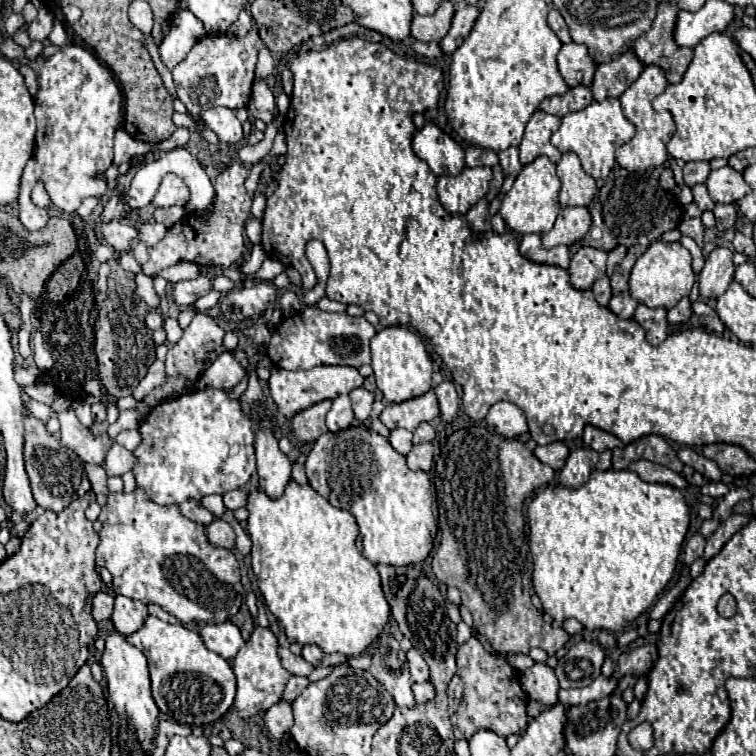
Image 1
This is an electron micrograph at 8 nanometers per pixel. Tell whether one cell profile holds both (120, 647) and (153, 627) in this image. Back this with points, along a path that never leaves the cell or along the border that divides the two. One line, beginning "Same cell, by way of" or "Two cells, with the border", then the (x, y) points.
Two cells, with the border (127, 637), (128, 642), (132, 646), (139, 648), (146, 655), (152, 698), (160, 709), (161, 716)

